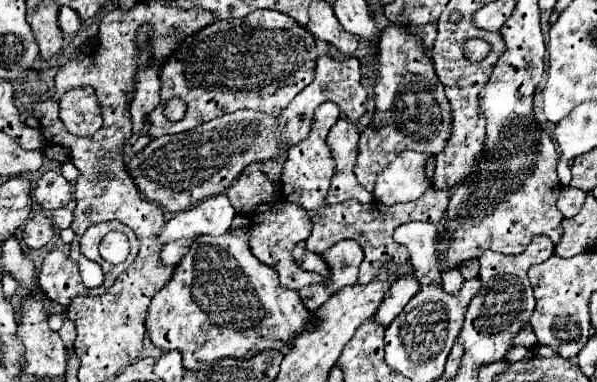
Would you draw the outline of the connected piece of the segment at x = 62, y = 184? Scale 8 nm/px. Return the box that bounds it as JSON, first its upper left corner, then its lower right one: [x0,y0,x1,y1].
[33,171,73,211]

